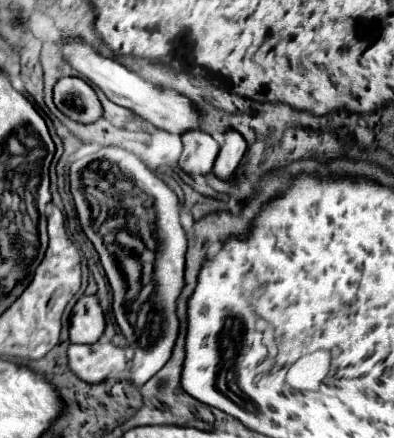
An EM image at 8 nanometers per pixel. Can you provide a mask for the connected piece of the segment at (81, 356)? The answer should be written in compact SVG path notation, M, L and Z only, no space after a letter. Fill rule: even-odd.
M94 342L94 344L70 344L68 346L68 366L70 370L88 384L102 382L112 370L126 368L124 350L110 342Z

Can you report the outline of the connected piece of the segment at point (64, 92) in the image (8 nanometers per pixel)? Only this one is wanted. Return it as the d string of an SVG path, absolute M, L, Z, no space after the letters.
M60 78L54 86L54 104L80 124L92 124L102 116L96 92L82 78Z

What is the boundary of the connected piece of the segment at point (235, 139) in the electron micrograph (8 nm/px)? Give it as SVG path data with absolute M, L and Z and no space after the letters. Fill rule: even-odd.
M232 128L226 130L224 132L224 146L220 148L218 158L214 162L214 174L222 180L228 180L234 174L244 150L246 150L244 138Z

